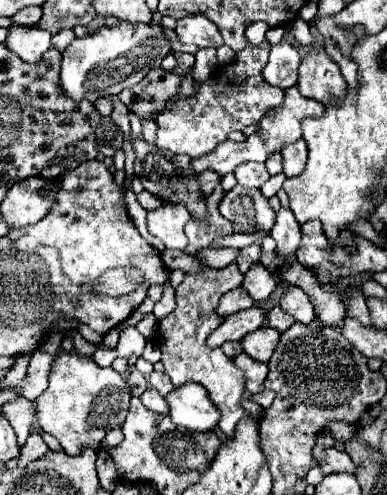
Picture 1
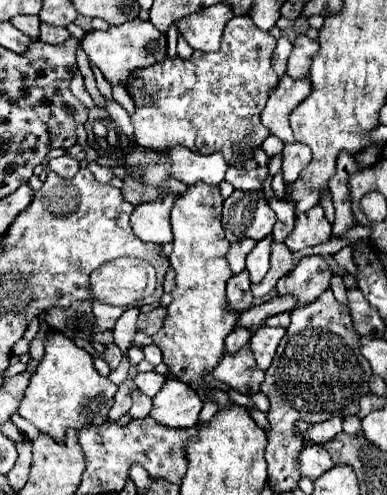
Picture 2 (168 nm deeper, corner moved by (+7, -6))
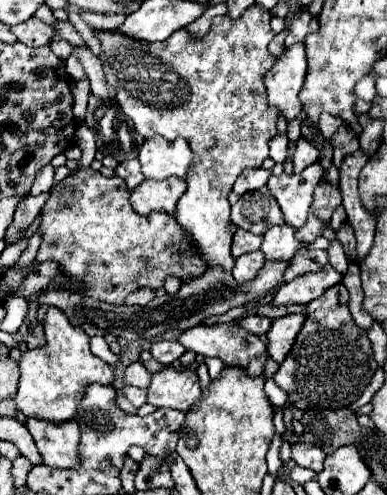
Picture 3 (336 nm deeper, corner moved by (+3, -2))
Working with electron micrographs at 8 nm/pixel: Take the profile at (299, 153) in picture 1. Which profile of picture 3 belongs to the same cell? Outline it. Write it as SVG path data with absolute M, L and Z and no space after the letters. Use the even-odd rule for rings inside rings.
M299 138L295 154L293 154L293 170L299 174L309 164L315 164L317 158L319 158L319 150L311 142L307 142L305 138Z

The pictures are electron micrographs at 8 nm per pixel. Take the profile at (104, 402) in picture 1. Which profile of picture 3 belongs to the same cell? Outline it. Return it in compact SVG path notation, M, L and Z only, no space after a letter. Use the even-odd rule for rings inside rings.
M49 308L45 314L45 346L27 350L21 358L21 380L15 396L15 404L27 418L39 418L45 422L61 424L73 420L79 402L85 398L85 390L91 384L113 386L113 370L109 364L91 354L89 336L69 324L61 310Z

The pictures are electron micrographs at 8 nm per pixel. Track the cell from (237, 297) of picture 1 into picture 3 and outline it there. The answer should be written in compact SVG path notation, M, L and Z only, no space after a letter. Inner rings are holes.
M257 250L257 252L249 252L245 256L239 256L235 260L235 266L233 266L233 278L237 280L237 284L243 284L243 282L249 282L257 276L257 272L261 270L265 262L265 256Z

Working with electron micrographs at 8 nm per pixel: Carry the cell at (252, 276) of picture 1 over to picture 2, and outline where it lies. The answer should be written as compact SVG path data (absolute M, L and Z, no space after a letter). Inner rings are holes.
M269 234L267 238L259 240L253 252L247 256L247 270L251 274L251 282L257 284L257 280L263 280L263 276L269 270L269 256L271 256L271 242L273 236Z

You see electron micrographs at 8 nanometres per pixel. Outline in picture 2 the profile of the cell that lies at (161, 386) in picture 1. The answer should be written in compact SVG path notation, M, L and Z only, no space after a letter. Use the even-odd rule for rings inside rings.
M151 370L151 372L145 372L145 374L137 374L133 382L137 384L137 388L139 388L143 394L147 394L149 398L153 398L153 396L159 392L161 384L165 382L165 376L161 376L161 374L157 374L157 372Z

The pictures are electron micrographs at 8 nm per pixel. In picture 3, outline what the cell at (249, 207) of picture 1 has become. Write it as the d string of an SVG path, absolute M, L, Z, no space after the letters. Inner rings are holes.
M267 186L247 192L231 206L231 222L253 234L265 234L271 226L283 224L283 212Z

